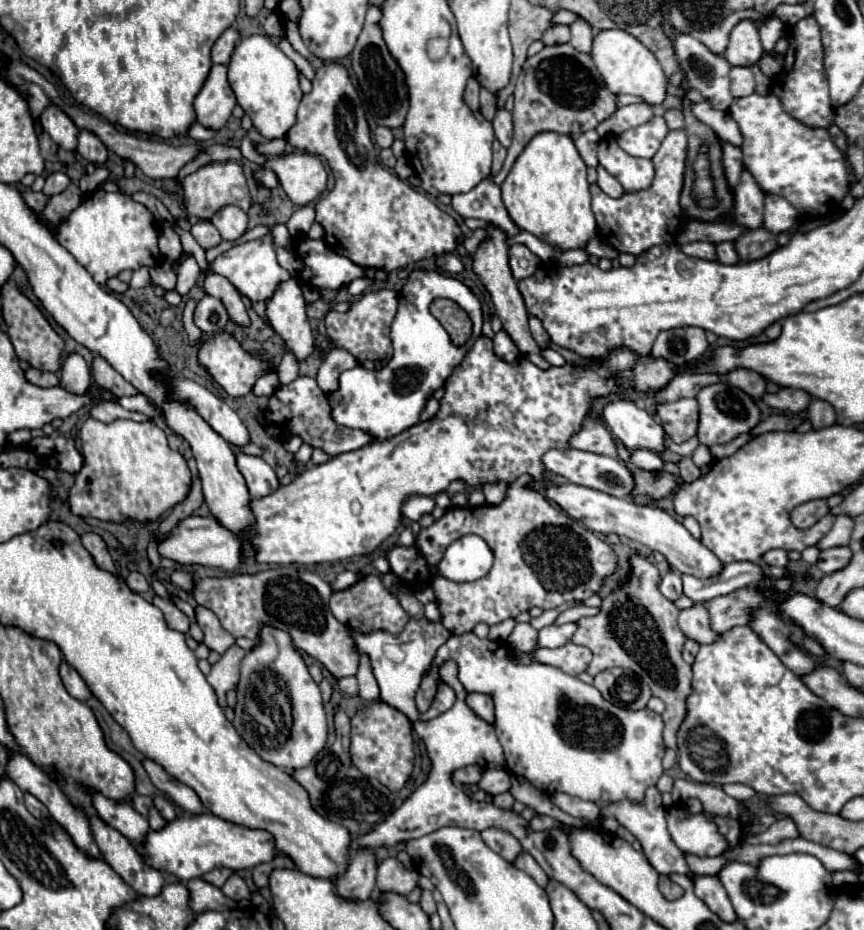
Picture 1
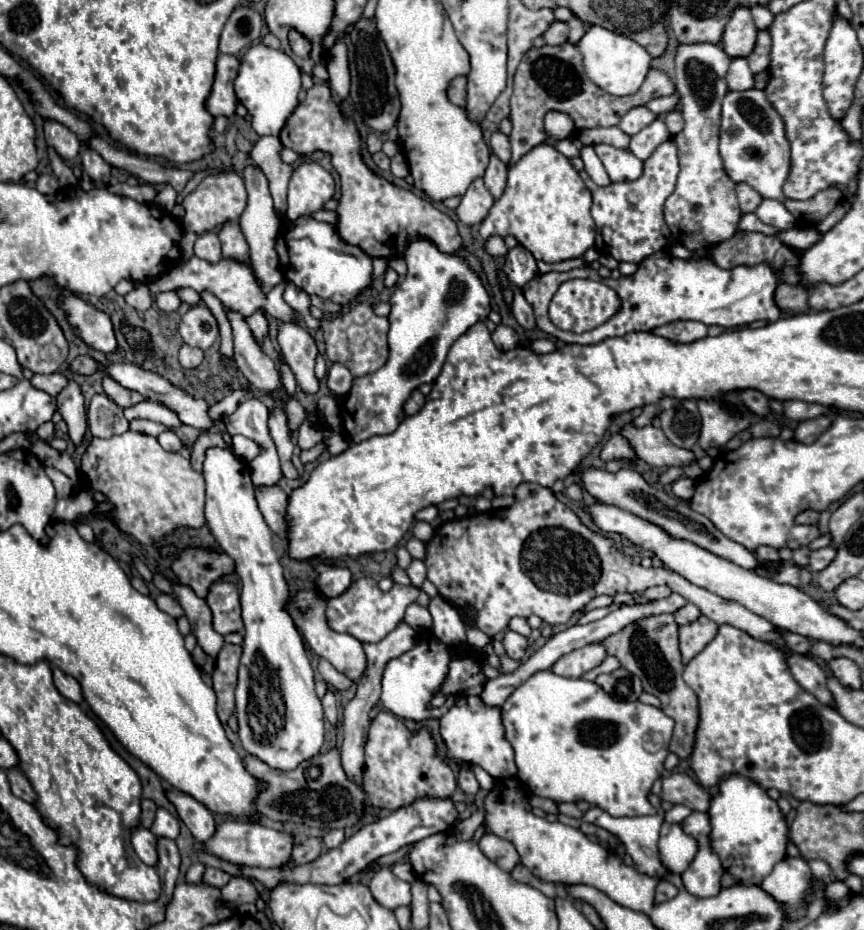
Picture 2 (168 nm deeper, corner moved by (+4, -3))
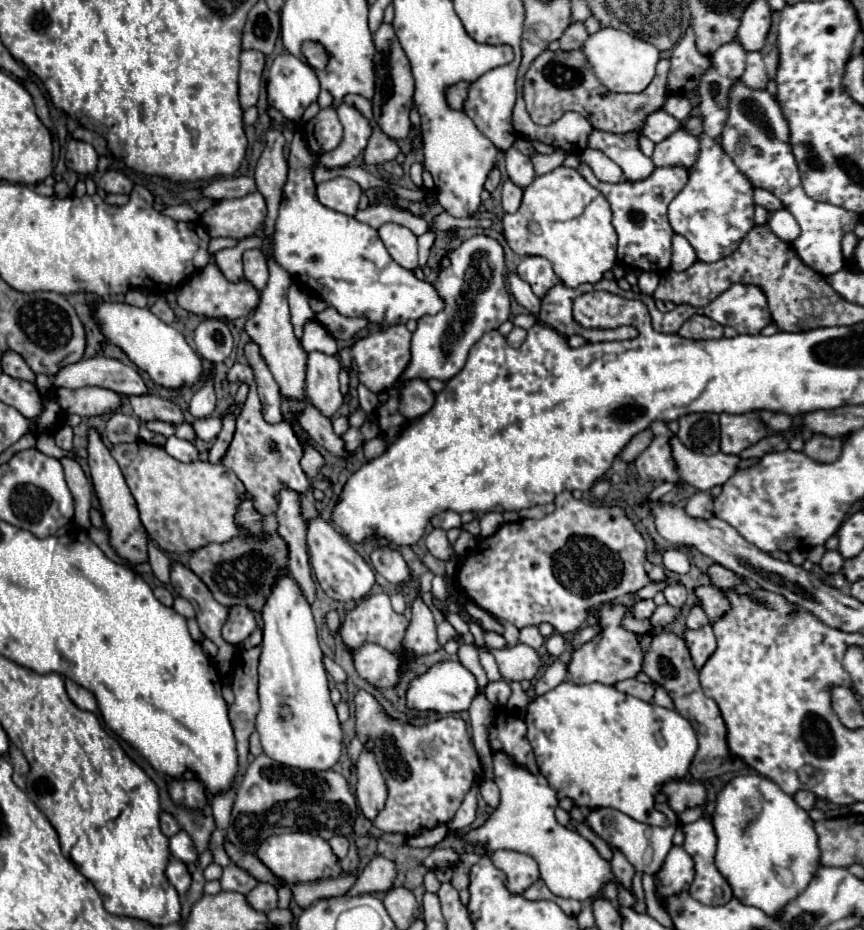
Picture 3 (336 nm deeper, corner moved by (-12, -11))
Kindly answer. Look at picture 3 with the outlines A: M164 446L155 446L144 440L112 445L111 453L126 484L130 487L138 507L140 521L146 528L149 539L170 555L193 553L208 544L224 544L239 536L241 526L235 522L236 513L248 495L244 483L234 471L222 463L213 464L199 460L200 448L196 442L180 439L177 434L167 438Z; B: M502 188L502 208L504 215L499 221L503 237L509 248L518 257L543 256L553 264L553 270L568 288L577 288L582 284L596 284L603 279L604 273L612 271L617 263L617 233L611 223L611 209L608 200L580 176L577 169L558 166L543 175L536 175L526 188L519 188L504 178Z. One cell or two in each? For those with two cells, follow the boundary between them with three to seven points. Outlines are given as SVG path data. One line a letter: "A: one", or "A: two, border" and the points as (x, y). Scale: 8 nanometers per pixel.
A: two, border (163, 446), (163, 449), (168, 454), (179, 461), (188, 462), (198, 459)
B: two, border (523, 189), (518, 209), (512, 213), (505, 213)

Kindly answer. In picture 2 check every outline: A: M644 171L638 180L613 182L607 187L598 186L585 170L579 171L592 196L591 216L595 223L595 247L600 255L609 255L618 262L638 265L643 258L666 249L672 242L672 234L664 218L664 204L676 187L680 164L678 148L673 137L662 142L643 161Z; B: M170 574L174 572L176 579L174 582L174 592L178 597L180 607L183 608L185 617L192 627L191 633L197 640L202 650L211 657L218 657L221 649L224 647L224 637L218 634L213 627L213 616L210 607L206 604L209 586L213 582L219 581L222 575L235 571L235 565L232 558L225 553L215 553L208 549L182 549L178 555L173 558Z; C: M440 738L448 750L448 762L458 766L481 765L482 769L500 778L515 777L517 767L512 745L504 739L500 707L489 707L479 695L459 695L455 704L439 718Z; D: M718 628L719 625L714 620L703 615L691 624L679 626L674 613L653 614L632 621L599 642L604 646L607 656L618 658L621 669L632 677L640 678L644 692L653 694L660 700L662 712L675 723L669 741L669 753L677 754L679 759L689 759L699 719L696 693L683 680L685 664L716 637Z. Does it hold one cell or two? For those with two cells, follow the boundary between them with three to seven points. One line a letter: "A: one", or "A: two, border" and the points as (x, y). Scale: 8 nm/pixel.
A: one
B: two, border (175, 582), (188, 586), (199, 597), (204, 599)
C: one
D: two, border (679, 626), (678, 648), (681, 661), (684, 664)

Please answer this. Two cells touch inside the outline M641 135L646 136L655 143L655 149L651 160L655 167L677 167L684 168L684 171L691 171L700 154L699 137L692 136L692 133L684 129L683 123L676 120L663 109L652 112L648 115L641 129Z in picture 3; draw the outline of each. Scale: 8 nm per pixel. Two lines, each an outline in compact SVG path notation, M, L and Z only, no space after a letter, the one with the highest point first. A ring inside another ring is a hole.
M663 109L656 110L656 112L652 112L652 115L648 115L641 129L641 135L658 144L676 132L680 127L683 127L683 123L676 120L674 116L671 116Z
M680 127L672 135L655 144L651 160L655 167L677 167L691 171L700 154L699 137Z

